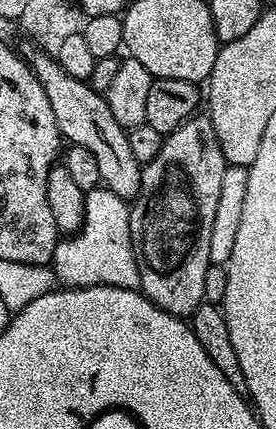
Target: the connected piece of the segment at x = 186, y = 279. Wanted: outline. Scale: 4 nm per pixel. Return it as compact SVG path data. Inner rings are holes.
M194 115L162 140L159 151L144 162L141 170L141 190L129 205L131 243L139 267L140 292L172 317L188 319L206 300L205 284L211 270L211 226L215 223L215 207L219 204L219 186L223 183L225 168L227 162L213 130L213 120L208 115Z

